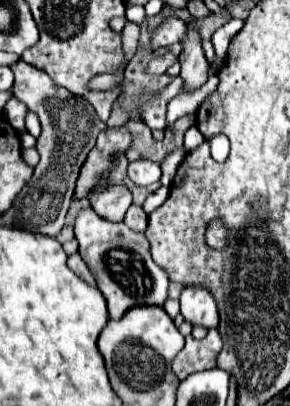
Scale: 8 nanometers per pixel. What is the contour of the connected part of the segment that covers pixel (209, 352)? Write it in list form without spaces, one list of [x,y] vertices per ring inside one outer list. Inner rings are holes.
[[[210,328],[206,338],[196,340],[192,334],[186,336],[186,346],[172,360],[172,372],[178,380],[184,380],[192,372],[216,368],[216,356],[222,350],[222,338],[216,328]]]

